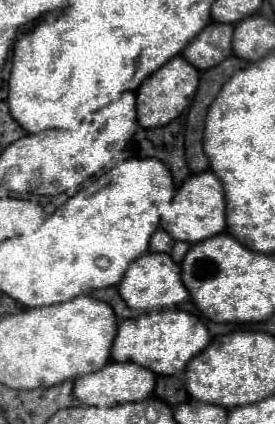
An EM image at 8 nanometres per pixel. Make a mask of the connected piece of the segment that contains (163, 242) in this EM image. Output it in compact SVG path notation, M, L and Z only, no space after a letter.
M158 229L150 239L150 251L152 253L170 253L172 245L174 245L174 239L164 229Z

